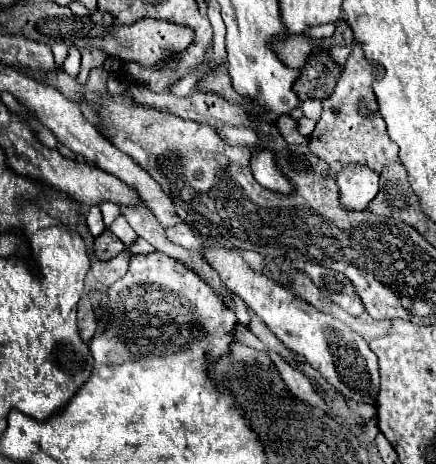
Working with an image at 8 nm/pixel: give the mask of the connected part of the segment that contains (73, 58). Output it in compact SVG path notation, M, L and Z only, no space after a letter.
M76 47L68 49L68 57L64 61L64 71L72 71L72 75L78 75L80 69L80 51Z

